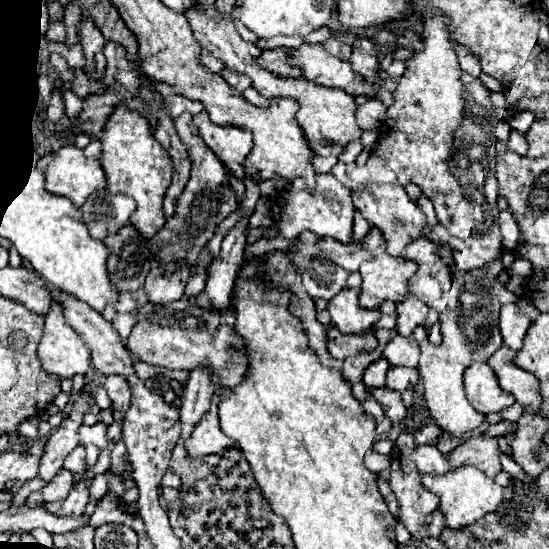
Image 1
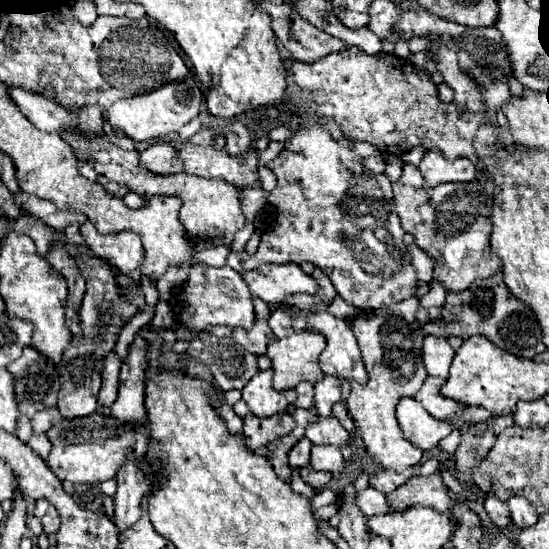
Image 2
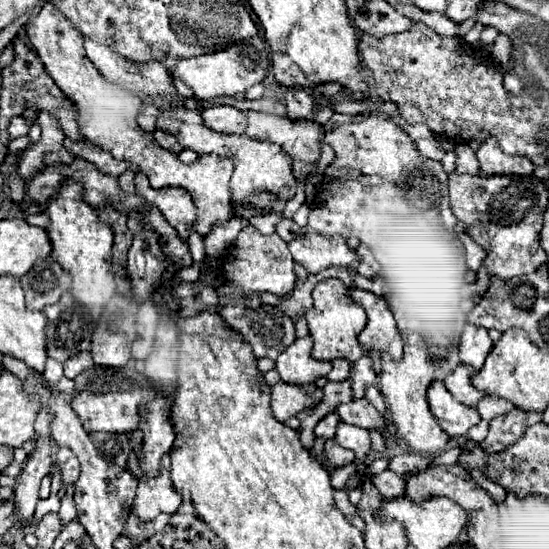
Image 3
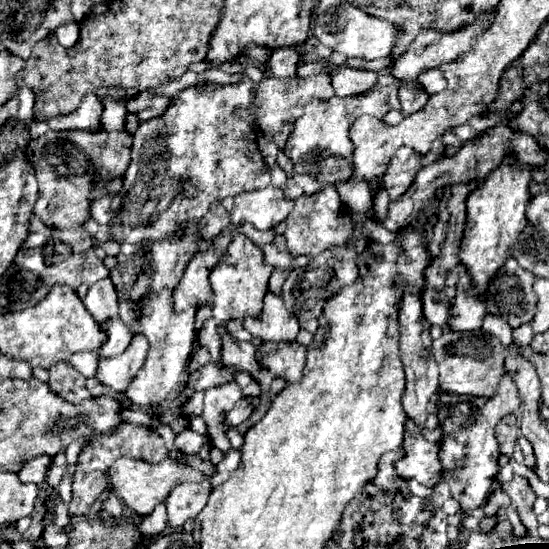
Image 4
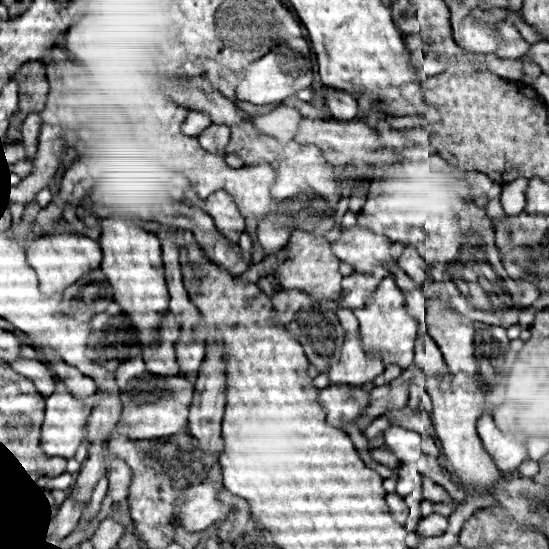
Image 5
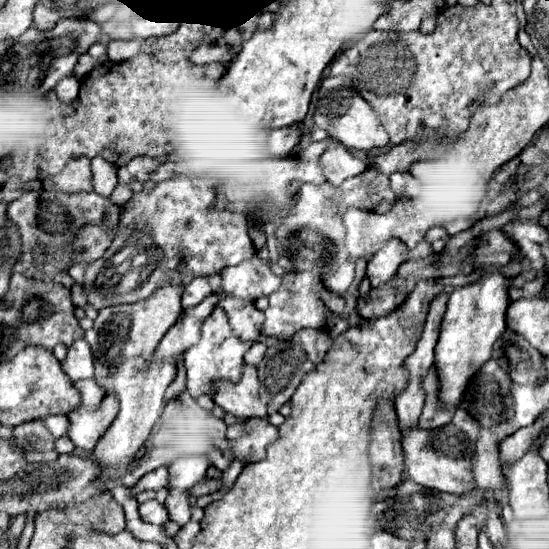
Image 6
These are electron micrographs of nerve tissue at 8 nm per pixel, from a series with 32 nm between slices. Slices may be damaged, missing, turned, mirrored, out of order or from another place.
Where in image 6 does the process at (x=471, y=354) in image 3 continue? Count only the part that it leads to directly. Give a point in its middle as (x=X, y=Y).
(x=79, y=364)

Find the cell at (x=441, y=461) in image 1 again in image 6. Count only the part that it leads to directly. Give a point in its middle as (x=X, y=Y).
(x=152, y=512)

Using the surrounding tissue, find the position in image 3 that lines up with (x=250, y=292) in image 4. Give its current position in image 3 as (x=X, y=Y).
(x=326, y=333)

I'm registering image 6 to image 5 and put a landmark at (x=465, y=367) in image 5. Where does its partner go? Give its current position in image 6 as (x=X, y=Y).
(x=135, y=352)

